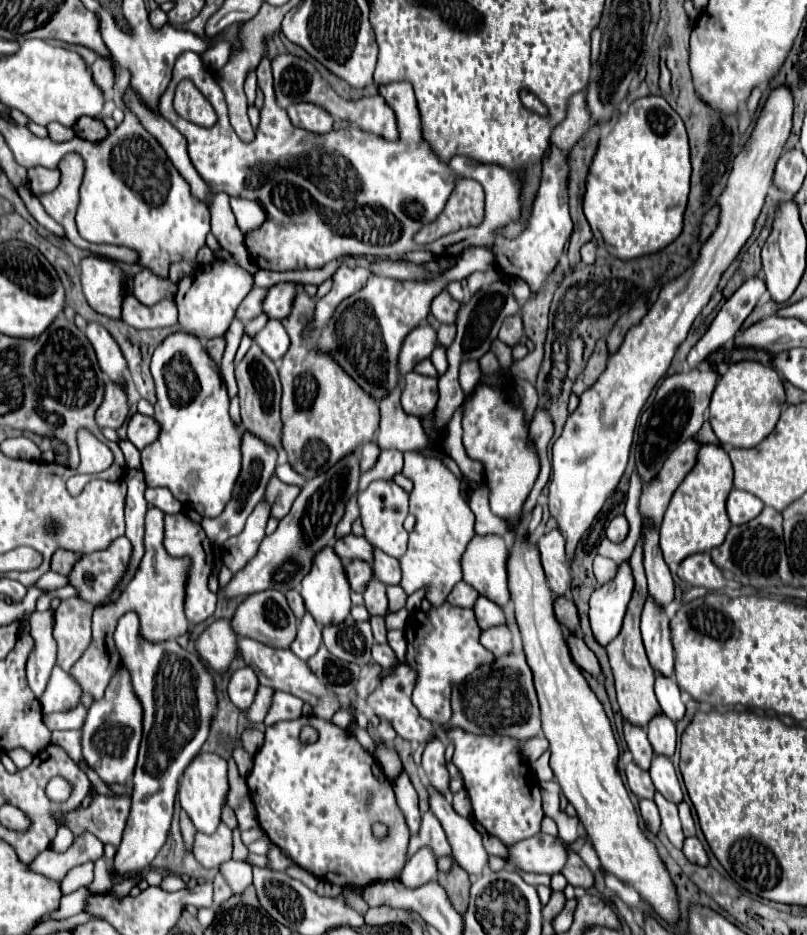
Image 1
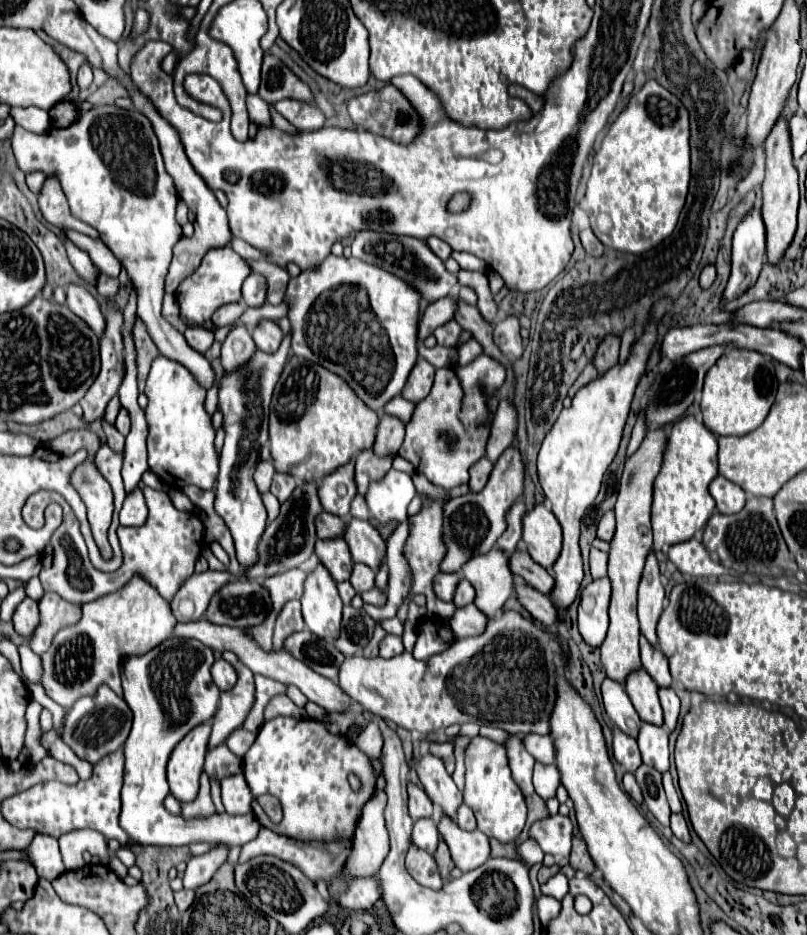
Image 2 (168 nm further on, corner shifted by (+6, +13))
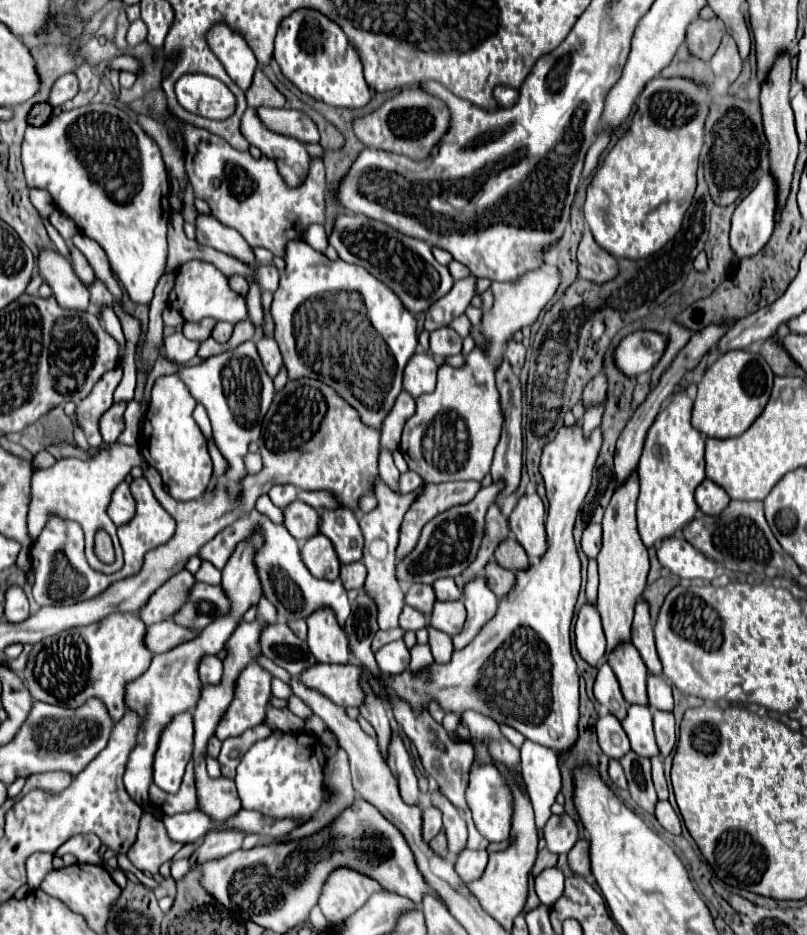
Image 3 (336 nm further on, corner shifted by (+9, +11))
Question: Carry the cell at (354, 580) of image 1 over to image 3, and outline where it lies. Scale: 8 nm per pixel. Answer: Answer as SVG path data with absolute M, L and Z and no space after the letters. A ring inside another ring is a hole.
M321 533L307 539L301 547L301 559L305 567L309 567L309 573L319 579L337 579L341 563L337 561L337 553L333 553L333 545L329 545L329 539Z

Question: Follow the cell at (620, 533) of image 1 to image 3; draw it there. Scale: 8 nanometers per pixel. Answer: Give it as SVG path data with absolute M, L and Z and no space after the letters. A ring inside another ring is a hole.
M589 525L581 537L581 549L589 559L595 559L601 549L601 525Z

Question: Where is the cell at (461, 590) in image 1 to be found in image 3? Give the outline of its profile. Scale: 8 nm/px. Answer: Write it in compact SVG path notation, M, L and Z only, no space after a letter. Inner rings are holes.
M411 585L405 591L405 605L421 611L423 615L429 615L435 603L435 593L431 585Z

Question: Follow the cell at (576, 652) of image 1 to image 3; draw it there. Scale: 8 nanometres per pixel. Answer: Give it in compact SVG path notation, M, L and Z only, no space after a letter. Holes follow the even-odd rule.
M489 561L485 565L485 581L487 581L489 589L495 595L501 597L501 595L509 593L509 589L513 589L513 585L515 585L515 573L507 571L507 569L501 569L495 561Z

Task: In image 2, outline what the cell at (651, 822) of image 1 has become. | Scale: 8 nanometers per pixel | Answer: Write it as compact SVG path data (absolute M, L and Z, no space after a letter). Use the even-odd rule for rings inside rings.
M626 773L624 775L624 791L638 803L638 805L642 805L644 803L644 799L642 799L642 791L640 791L640 787L638 787L638 783L636 783L636 779L634 779L634 775L632 773Z

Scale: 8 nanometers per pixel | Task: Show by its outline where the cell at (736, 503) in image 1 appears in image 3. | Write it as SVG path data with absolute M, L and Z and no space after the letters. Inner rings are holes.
M705 479L697 489L695 489L695 503L705 515L717 515L725 505L729 505L729 495L719 487L713 485L713 481Z

